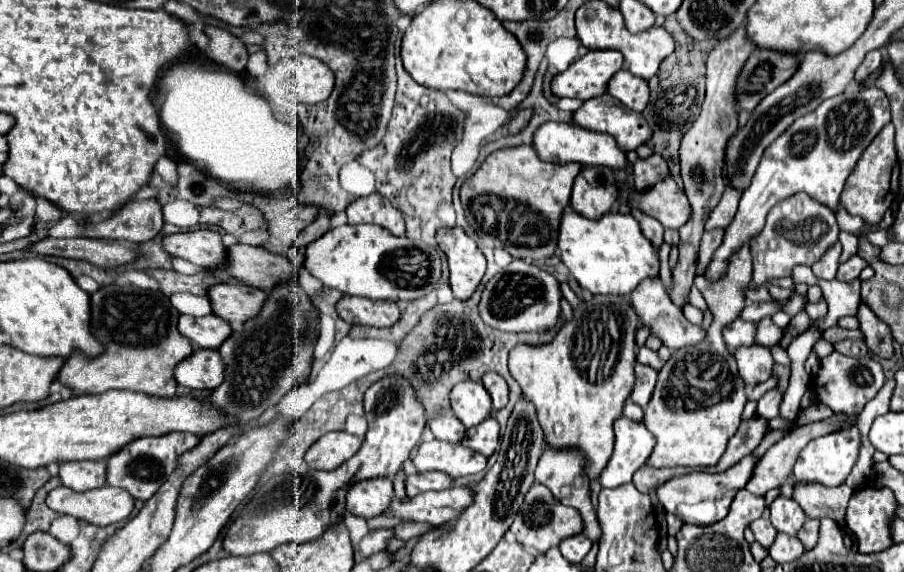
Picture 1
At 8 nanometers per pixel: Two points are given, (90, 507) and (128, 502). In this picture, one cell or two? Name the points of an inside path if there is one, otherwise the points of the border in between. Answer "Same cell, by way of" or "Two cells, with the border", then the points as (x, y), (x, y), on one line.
Same cell, by way of (118, 511)

